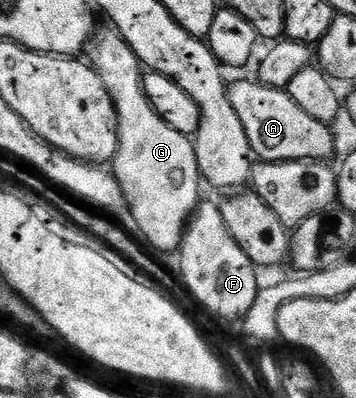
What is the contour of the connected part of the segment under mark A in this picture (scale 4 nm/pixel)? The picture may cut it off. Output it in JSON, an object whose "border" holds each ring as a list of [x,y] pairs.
{"border":[[[258,79],[239,80],[227,89],[229,102],[245,126],[245,138],[249,138],[252,153],[259,160],[289,162],[290,160],[332,159],[335,152],[335,136],[328,125],[317,122],[317,118],[305,114],[287,91],[259,83]]]}

